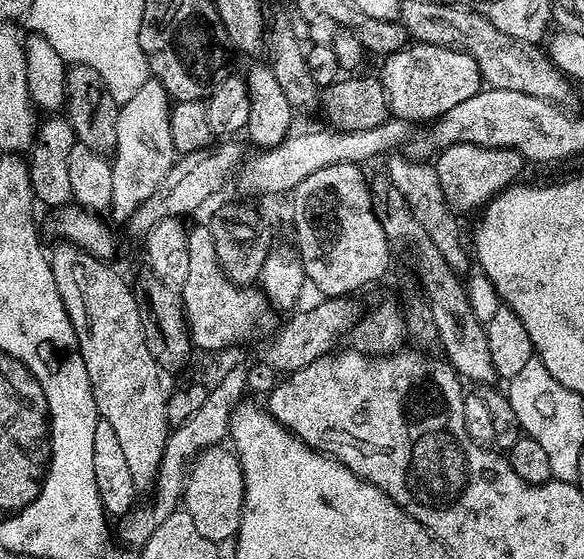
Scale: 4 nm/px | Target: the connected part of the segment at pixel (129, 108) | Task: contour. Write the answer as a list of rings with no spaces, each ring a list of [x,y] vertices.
[[[150,78],[139,86],[127,103],[120,105],[117,113],[117,151],[111,163],[111,202],[109,208],[113,216],[121,222],[128,221],[130,216],[159,190],[159,182],[167,178],[179,155],[171,142],[171,118],[169,110],[171,97],[157,80]]]

